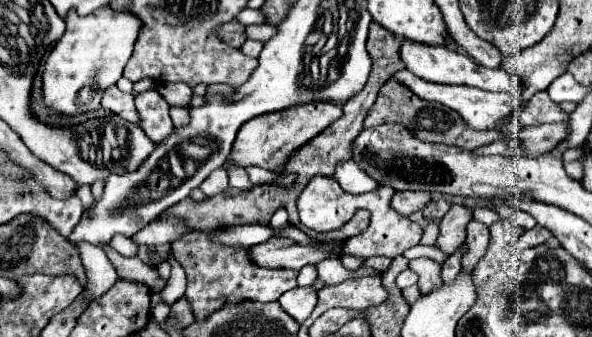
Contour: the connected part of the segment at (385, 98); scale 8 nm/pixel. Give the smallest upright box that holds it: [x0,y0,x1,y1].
[365,80,501,150]

